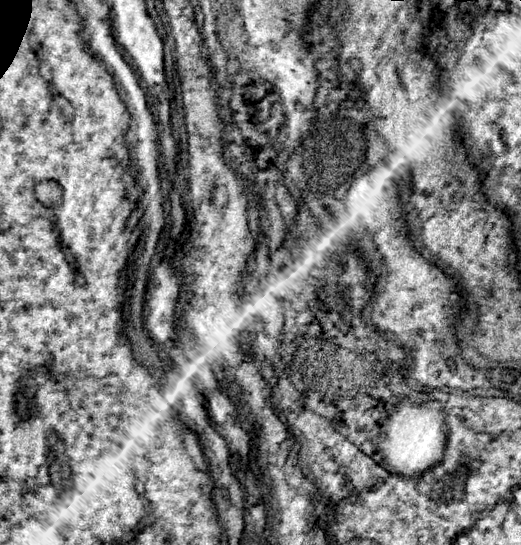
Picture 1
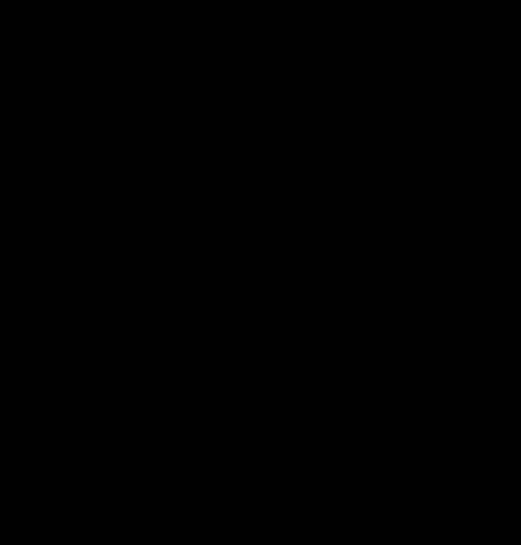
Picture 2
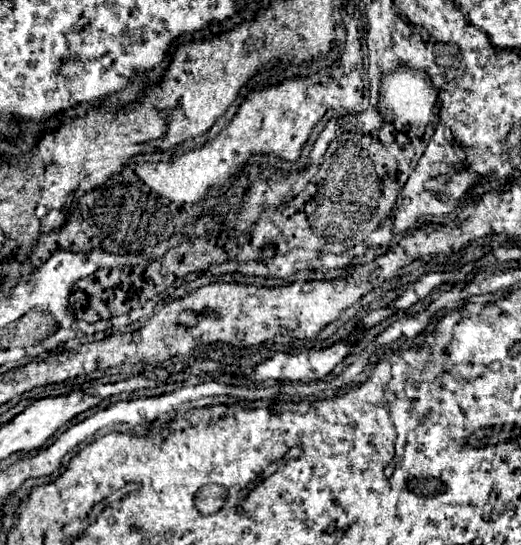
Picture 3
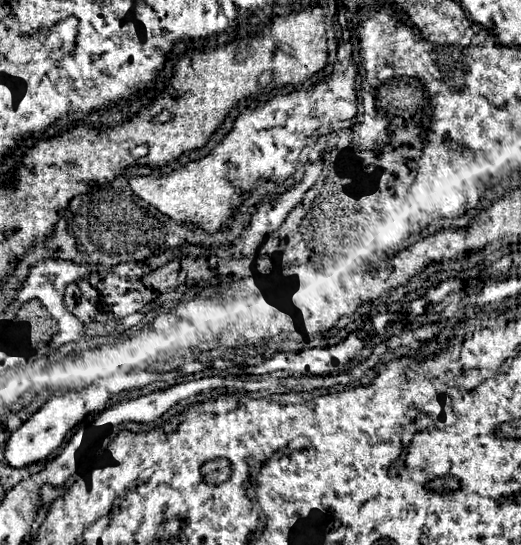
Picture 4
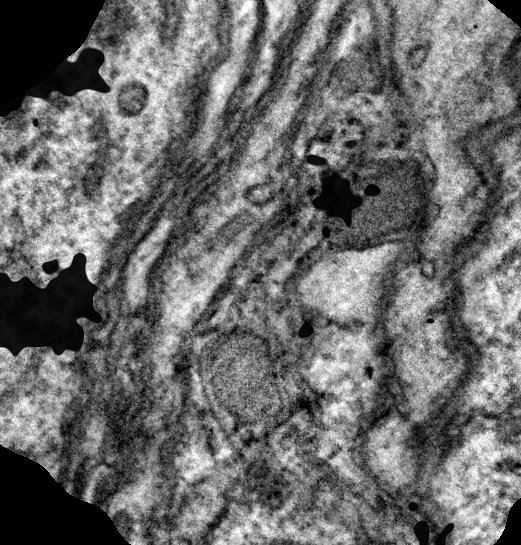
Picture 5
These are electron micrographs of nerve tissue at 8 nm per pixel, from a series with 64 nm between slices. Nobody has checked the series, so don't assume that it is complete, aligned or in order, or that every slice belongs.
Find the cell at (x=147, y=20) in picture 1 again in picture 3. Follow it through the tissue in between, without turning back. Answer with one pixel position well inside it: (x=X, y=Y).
(x=28, y=432)

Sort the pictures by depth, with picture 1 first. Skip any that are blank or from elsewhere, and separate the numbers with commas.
1, 3, 4, 5

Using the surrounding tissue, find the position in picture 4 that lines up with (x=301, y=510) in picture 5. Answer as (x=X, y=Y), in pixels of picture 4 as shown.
(x=410, y=89)

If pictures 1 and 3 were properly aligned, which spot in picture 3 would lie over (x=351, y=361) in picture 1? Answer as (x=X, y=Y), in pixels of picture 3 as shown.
(x=338, y=165)

